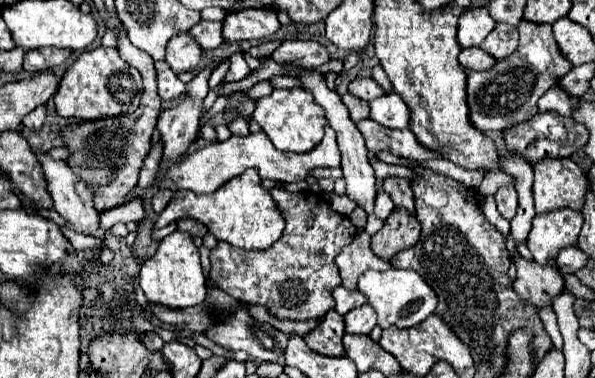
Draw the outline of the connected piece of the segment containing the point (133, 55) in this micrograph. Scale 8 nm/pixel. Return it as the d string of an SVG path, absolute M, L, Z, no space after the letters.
M121 27L119 53L129 65L139 69L139 73L143 75L143 99L139 109L125 117L111 117L109 121L87 121L87 123L79 123L63 129L65 147L71 151L71 157L67 159L67 163L81 179L85 179L95 189L97 211L107 211L111 207L121 205L127 193L137 185L139 169L143 165L145 155L149 153L151 133L157 125L157 117L161 111L161 97L157 97L153 59L131 45L131 41L127 39L125 27Z

